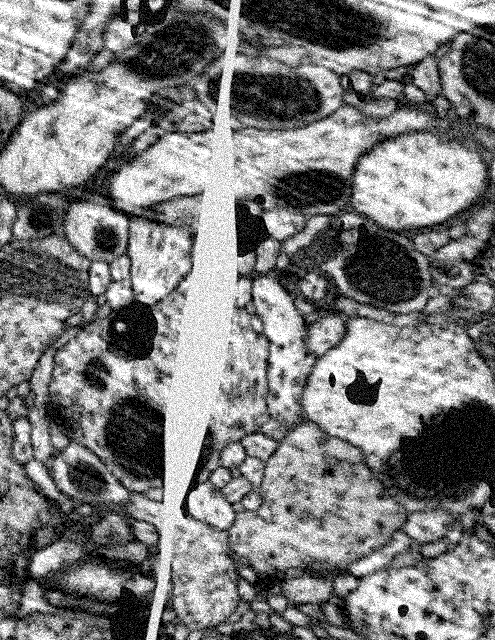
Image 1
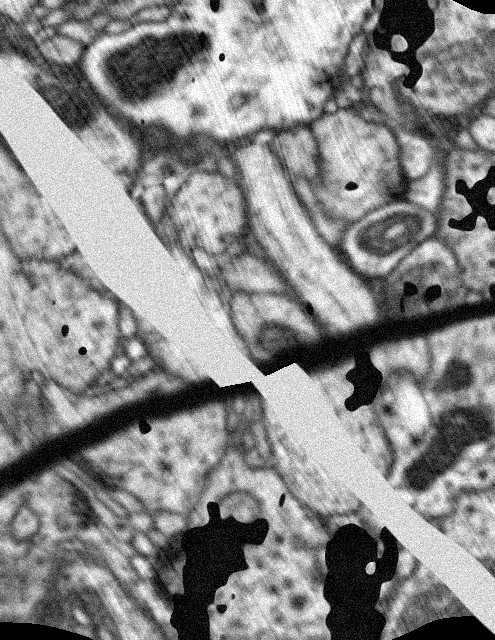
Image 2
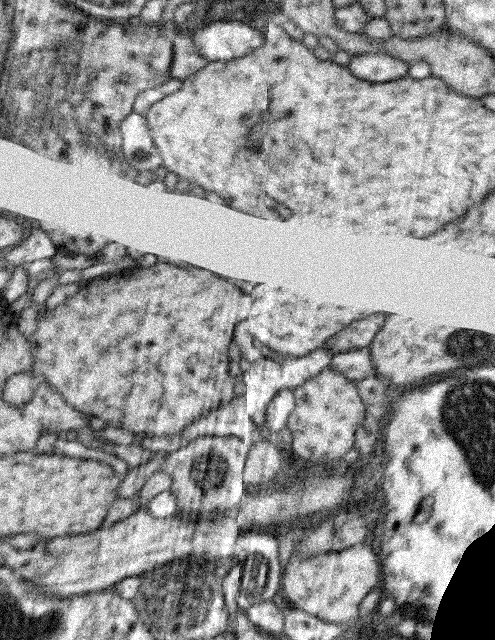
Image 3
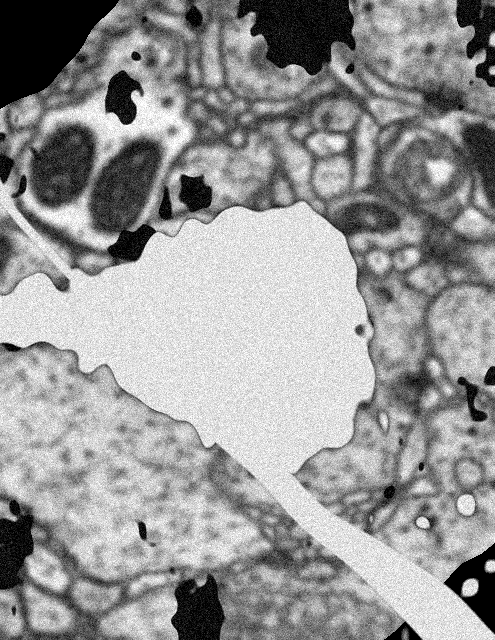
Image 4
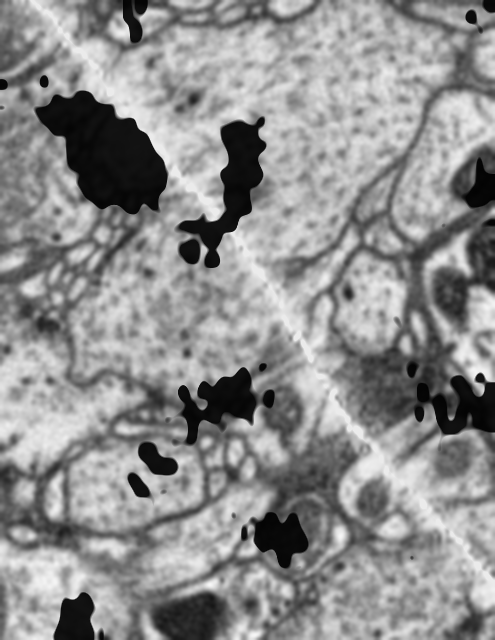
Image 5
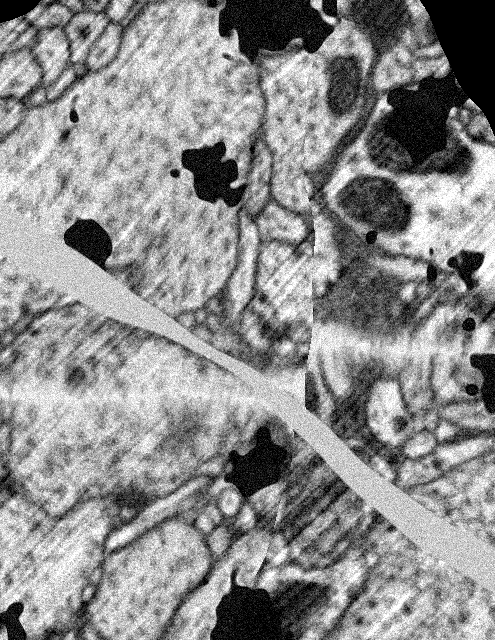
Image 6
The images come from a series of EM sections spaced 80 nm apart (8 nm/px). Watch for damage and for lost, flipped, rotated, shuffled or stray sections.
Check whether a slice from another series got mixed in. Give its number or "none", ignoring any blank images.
1

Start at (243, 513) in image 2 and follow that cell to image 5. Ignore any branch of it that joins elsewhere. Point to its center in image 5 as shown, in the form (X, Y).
(173, 304)

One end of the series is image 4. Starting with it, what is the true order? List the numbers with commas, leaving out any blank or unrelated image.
4, 6, 5, 3, 2

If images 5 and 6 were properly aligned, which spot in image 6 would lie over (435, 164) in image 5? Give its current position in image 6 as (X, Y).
(297, 139)

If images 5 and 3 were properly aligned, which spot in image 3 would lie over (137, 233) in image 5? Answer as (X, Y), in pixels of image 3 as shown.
(139, 275)

